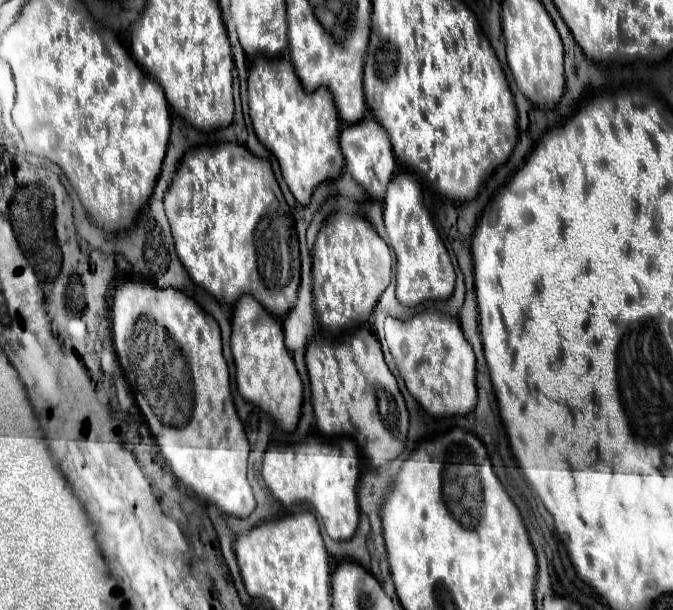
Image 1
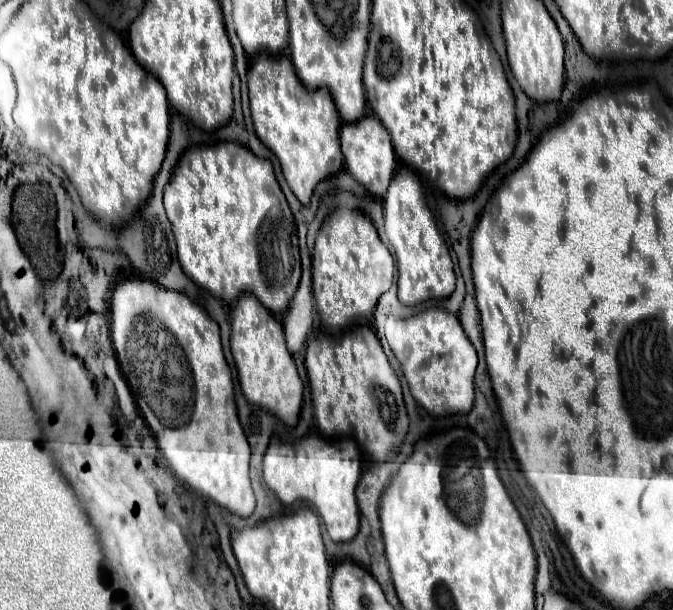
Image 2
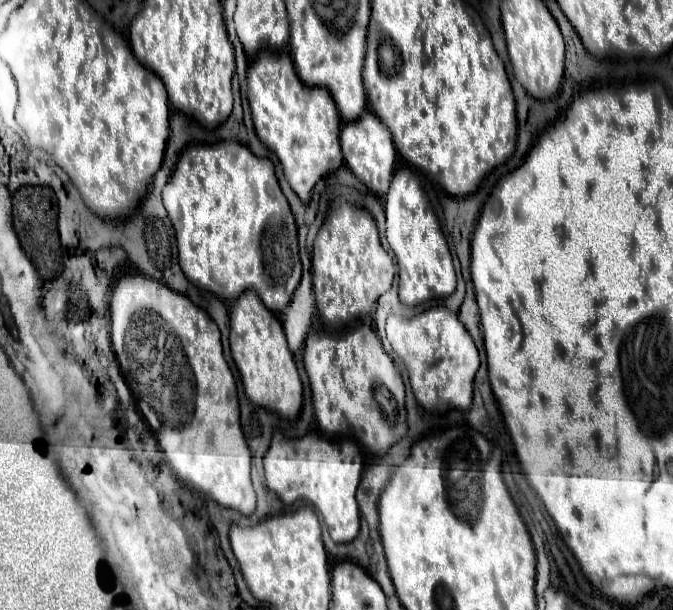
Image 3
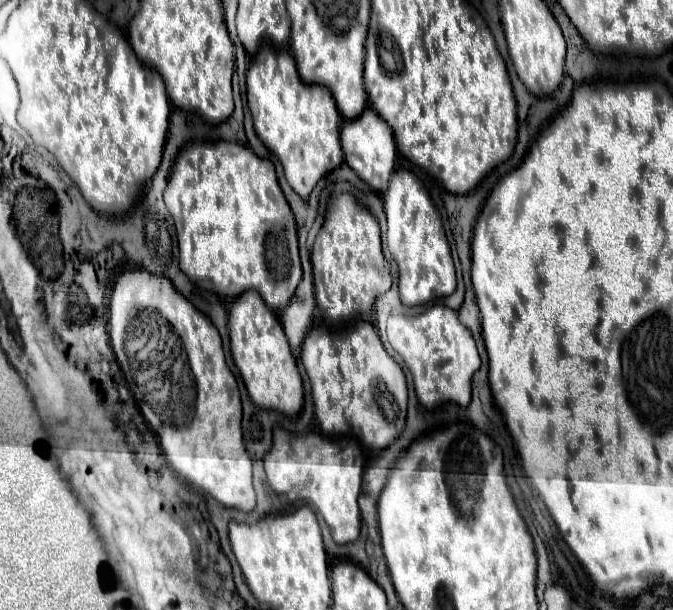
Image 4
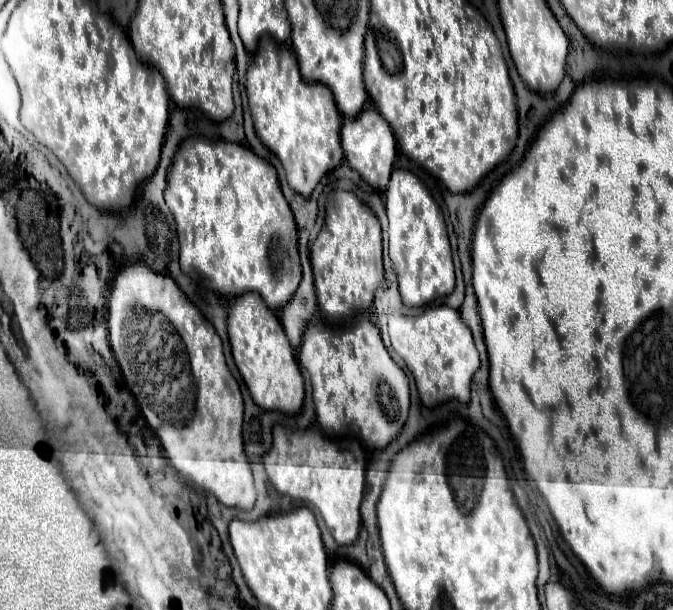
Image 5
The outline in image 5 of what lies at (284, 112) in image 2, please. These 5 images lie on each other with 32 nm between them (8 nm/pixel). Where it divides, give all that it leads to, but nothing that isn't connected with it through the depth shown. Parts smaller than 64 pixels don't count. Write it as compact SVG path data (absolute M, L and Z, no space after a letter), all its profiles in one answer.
M264 40L246 72L246 92L258 138L282 162L288 184L300 196L310 196L320 178L344 160L340 139L342 116L330 88L304 82L296 56L286 46Z

